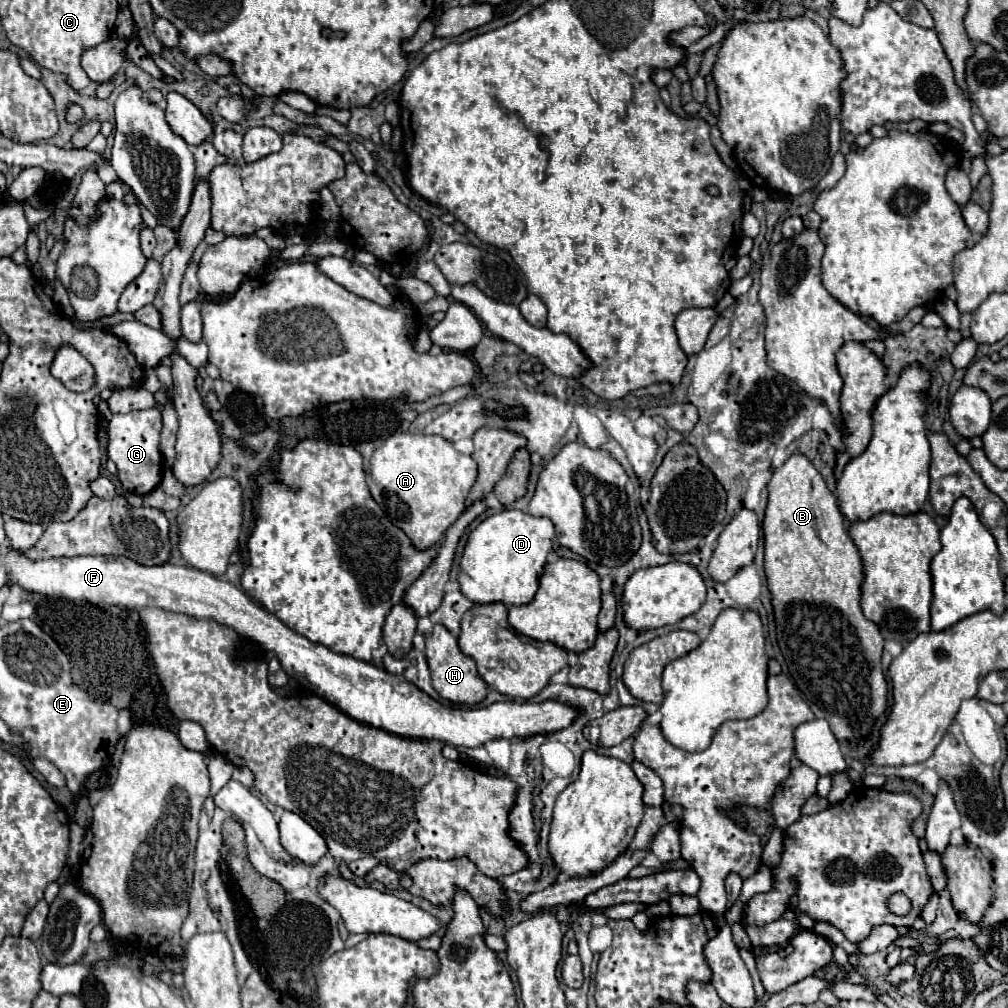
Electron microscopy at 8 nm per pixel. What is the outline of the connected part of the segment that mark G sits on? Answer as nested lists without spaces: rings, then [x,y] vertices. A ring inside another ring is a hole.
[[[159,409],[113,415],[109,423],[109,459],[115,461],[117,465],[117,477],[123,489],[137,495],[147,495],[161,483],[161,469],[163,469],[163,457],[159,451],[161,429],[163,423]]]

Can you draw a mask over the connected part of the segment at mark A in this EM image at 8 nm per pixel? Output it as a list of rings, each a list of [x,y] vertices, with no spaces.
[[[395,433],[391,435],[371,457],[369,465],[369,489],[375,503],[387,513],[389,521],[403,529],[419,551],[431,549],[443,541],[445,531],[465,511],[465,501],[477,479],[477,463],[471,455],[459,453],[447,439],[439,435],[417,435],[417,433]]]

